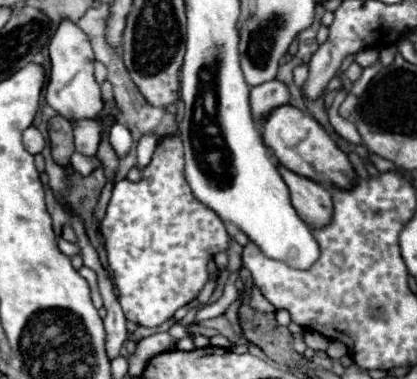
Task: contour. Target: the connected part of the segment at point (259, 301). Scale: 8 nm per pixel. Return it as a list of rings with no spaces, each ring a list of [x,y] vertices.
[[[256,286],[252,289],[250,306],[261,312],[275,311],[275,307],[265,299]]]

